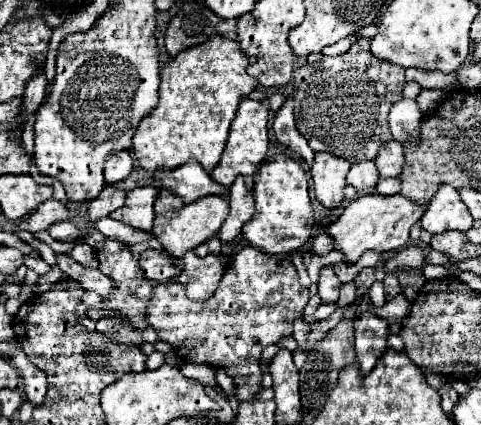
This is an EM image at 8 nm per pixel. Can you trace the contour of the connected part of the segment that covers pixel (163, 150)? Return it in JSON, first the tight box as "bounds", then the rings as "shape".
{"bounds":[132,36,258,172],"shape":[[[214,36],[214,38],[206,40],[204,44],[182,50],[178,56],[170,58],[160,72],[162,82],[160,82],[158,106],[152,110],[152,114],[142,118],[142,122],[134,134],[132,150],[138,160],[138,166],[152,172],[158,166],[174,168],[174,166],[186,164],[190,160],[196,160],[202,164],[202,168],[206,172],[212,172],[224,152],[230,122],[236,114],[240,98],[250,94],[258,86],[258,80],[246,74],[246,66],[251,63],[251,59],[246,58],[246,54],[242,54],[238,42],[224,38],[224,36]]]}

